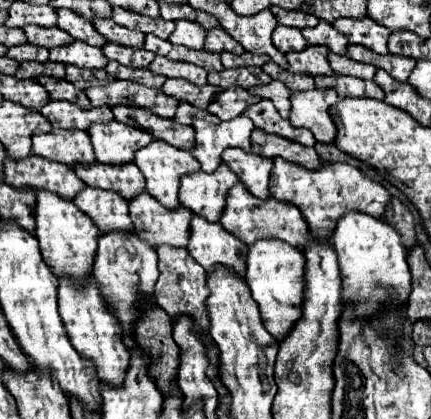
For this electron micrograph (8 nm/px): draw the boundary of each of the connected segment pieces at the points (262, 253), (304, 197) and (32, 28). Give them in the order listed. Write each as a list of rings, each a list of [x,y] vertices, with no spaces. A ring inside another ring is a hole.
[[[259,238],[255,244],[249,246],[247,254],[247,284],[251,288],[253,300],[259,304],[263,324],[265,328],[277,338],[283,340],[291,326],[301,316],[301,304],[303,304],[303,252],[283,240],[275,238]]]
[[[273,160],[269,190],[271,196],[275,196],[277,200],[287,200],[295,204],[301,210],[303,218],[307,220],[309,230],[317,238],[331,236],[337,218],[345,210],[359,210],[381,218],[385,204],[391,198],[389,192],[379,182],[369,180],[359,168],[345,162],[327,162],[315,172],[311,172],[309,168],[303,168],[301,164],[291,164],[289,160]]]
[[[27,24],[27,28],[23,28],[27,34],[27,42],[37,44],[37,46],[45,46],[45,48],[55,48],[55,46],[65,46],[73,42],[73,36],[63,32],[61,28],[37,28],[35,24]]]

